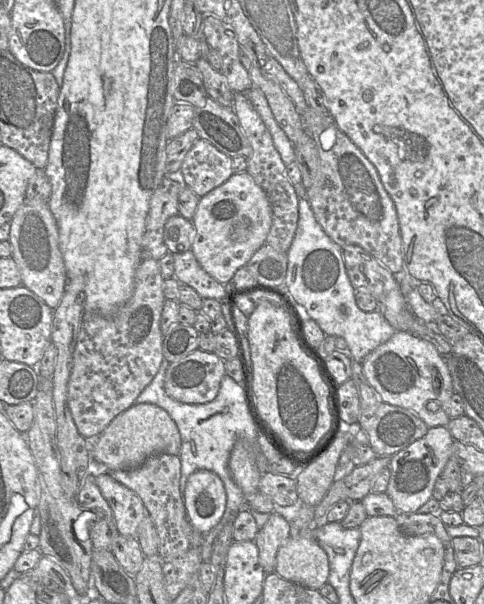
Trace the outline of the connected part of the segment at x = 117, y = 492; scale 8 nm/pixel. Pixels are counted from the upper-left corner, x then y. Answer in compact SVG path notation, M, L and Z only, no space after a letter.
M102 472L97 475L96 483L112 509L118 533L137 538L138 527L147 512L141 498L133 490L113 479L109 472Z

